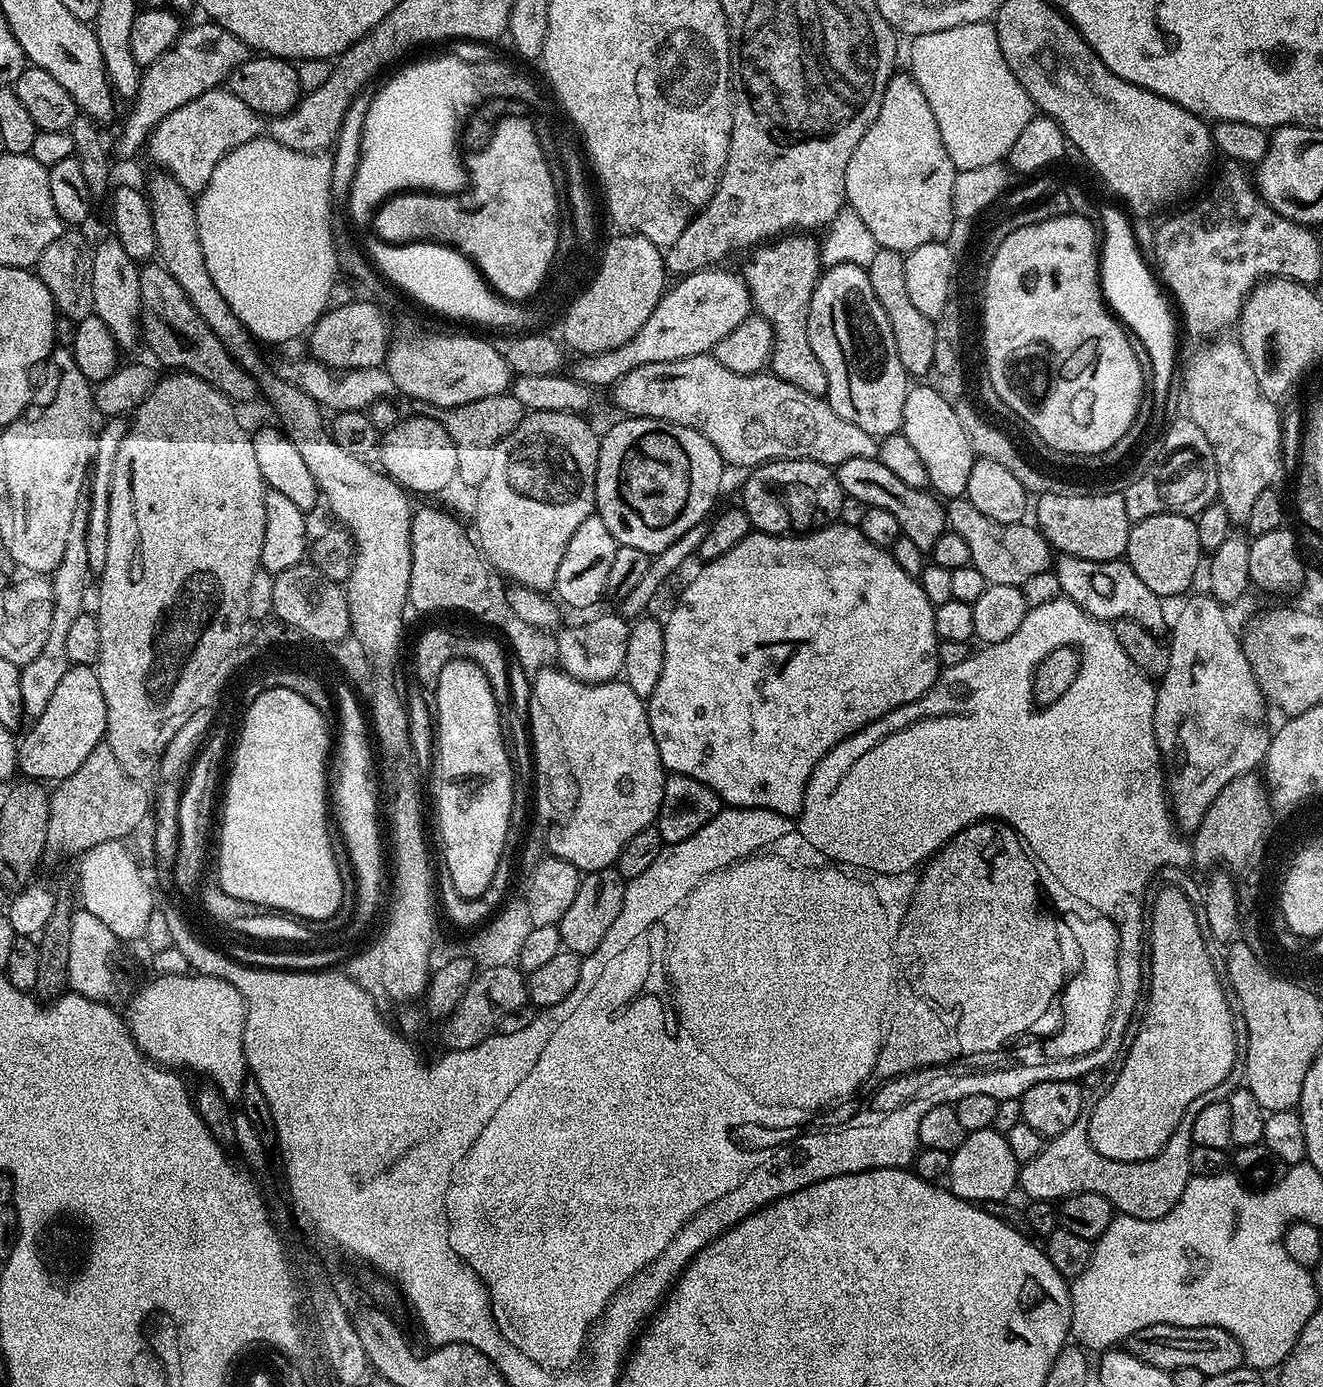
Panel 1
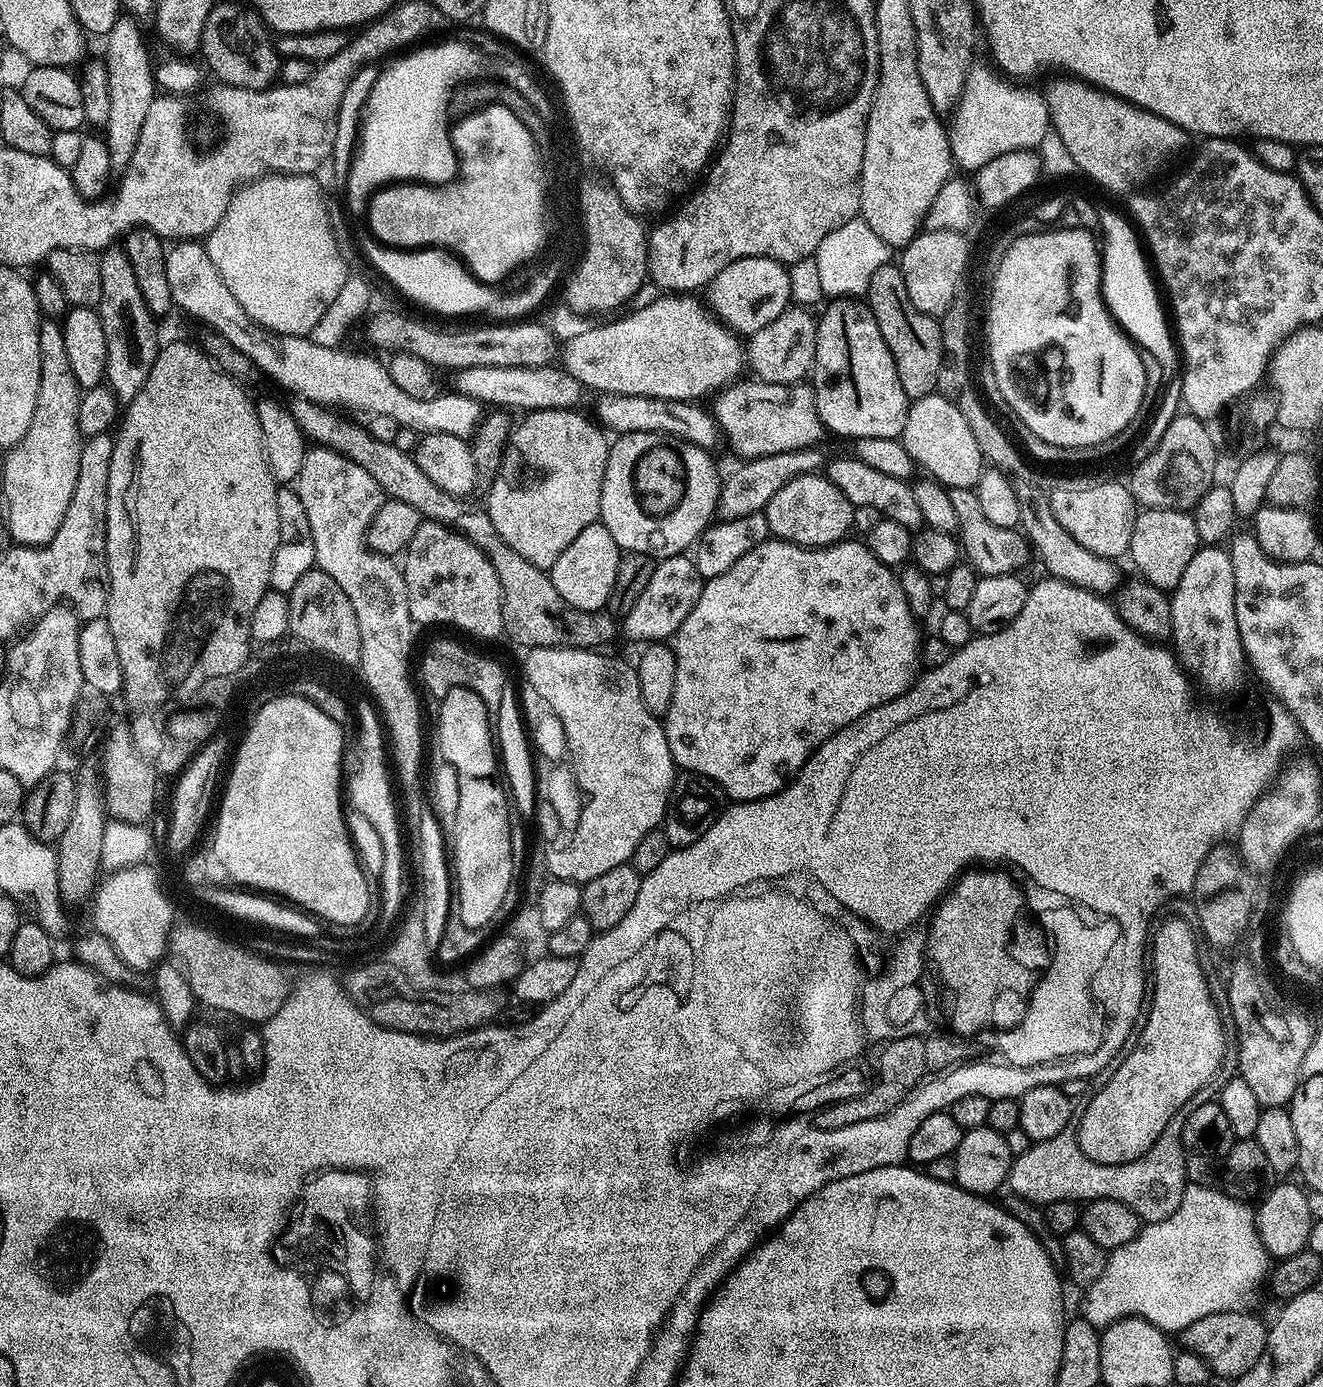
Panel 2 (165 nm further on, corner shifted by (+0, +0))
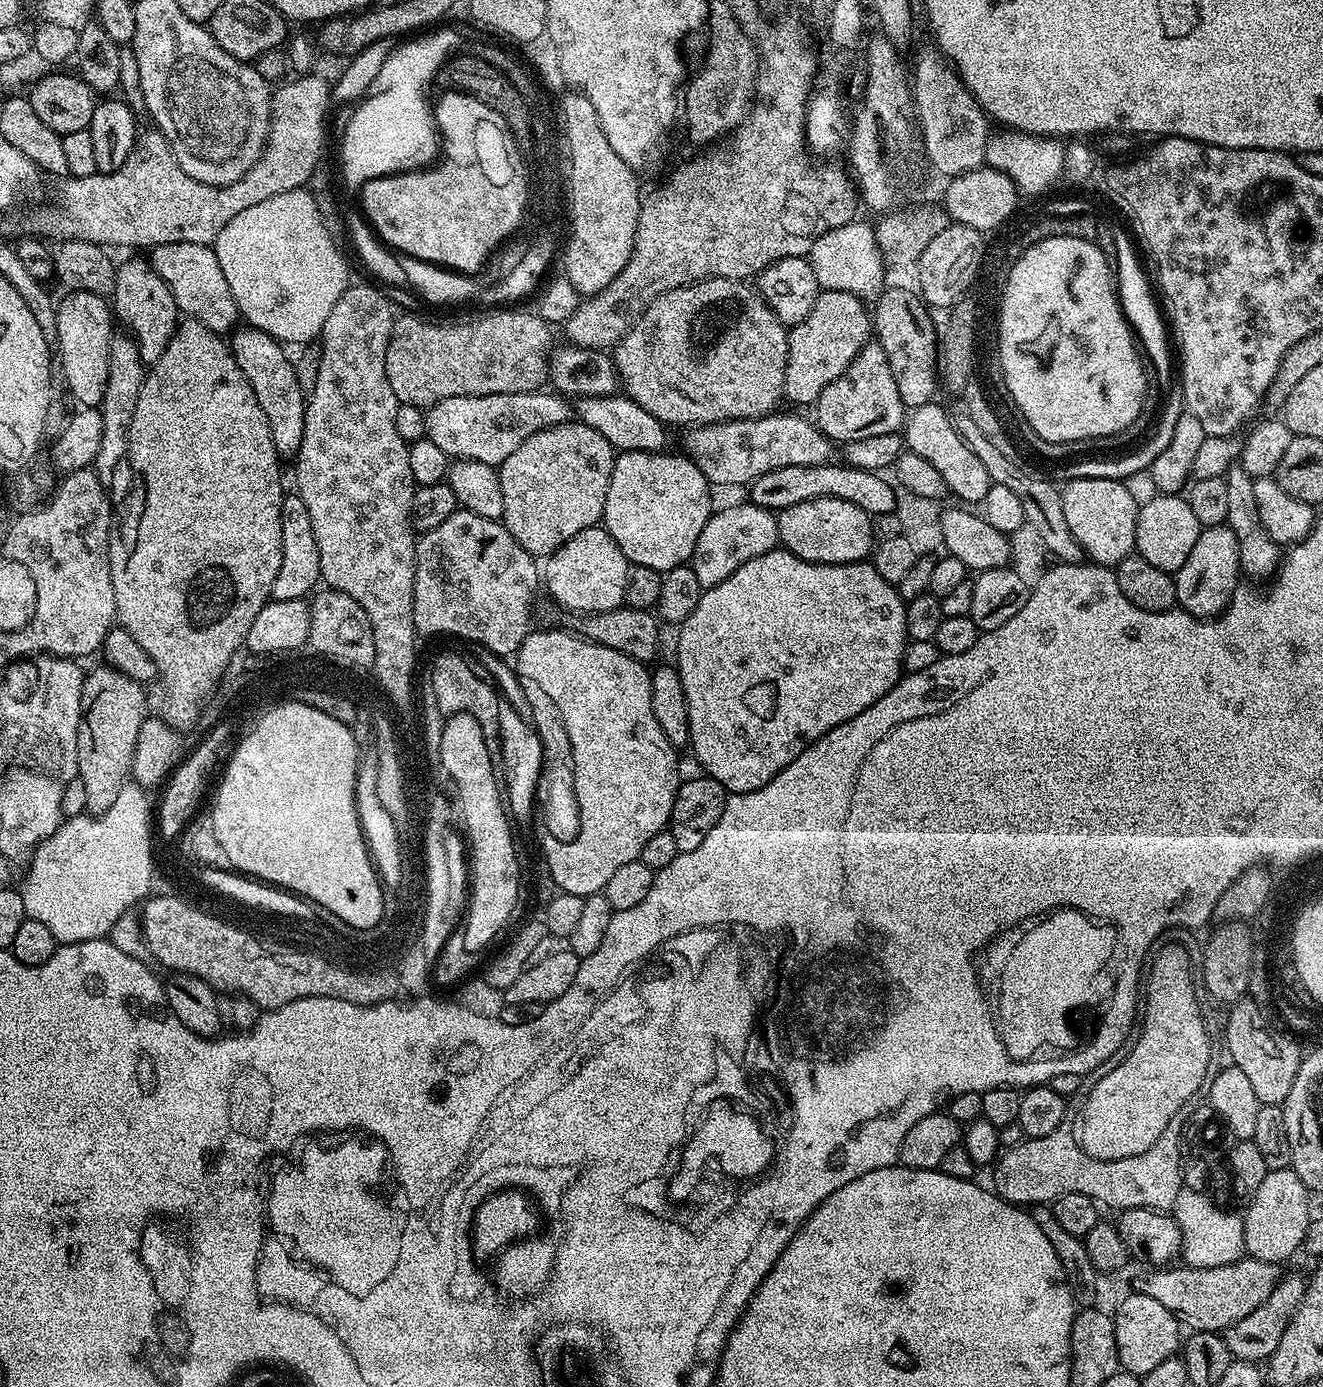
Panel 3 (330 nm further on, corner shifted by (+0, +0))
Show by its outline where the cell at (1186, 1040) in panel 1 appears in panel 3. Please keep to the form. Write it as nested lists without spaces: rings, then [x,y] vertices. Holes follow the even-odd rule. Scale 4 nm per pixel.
[[[1172,944],[1169,948],[1162,949],[1153,960],[1151,957],[1146,984],[1147,980],[1148,993],[1142,996],[1144,1021],[1140,1024],[1140,1037],[1137,1038],[1136,1045],[1127,1049],[1127,1056],[1122,1064],[1094,1086],[1094,1090],[1082,1103],[1078,1143],[1082,1151],[1095,1160],[1134,1158],[1151,1153],[1162,1138],[1162,1130],[1174,1123],[1177,1119],[1175,1116],[1180,1111],[1185,1111],[1184,1103],[1200,1087],[1200,1091],[1205,1087],[1210,1076],[1208,1063],[1212,1060],[1212,1044],[1208,1041],[1204,1016],[1200,1013],[1200,1000],[1196,997],[1198,980],[1197,977],[1196,980],[1192,977],[1192,960],[1188,957],[1187,950]]]

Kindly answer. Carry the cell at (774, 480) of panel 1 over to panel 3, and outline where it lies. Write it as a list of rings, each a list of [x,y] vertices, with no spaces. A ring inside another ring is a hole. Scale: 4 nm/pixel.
[[[814,498],[810,502],[790,504],[779,509],[776,521],[780,531],[780,544],[798,558],[815,564],[855,564],[863,561],[874,547],[872,517],[854,502],[842,502],[842,498]]]

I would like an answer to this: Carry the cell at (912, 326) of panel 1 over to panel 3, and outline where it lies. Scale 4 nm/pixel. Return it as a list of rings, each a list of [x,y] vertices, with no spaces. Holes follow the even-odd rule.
[[[888,288],[875,297],[874,311],[871,313],[875,339],[886,350],[886,362],[890,362],[890,374],[894,374],[894,386],[898,386],[898,398],[902,398],[905,409],[926,406],[937,399],[936,378],[938,382],[938,330],[932,321],[933,313],[929,305],[915,291],[907,292],[904,288]]]

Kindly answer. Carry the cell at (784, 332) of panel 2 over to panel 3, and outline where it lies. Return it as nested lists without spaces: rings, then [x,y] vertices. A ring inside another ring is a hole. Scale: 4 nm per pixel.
[[[821,291],[820,297],[814,302],[810,314],[802,322],[791,325],[788,334],[788,357],[786,358],[786,374],[784,375],[784,396],[796,404],[815,405],[817,398],[833,382],[847,373],[850,362],[869,343],[874,332],[874,325],[868,308],[863,299],[849,292]]]

